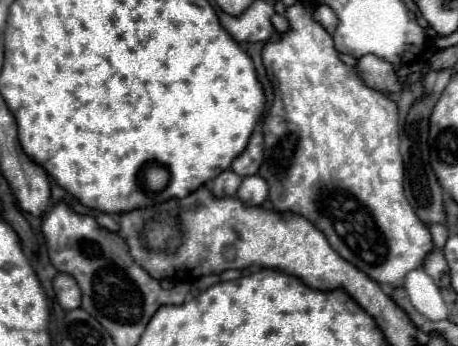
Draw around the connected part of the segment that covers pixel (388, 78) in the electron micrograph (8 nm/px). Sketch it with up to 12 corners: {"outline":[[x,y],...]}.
{"outline":[[369,54],[357,70],[371,88],[397,92],[401,80],[393,66]]}

